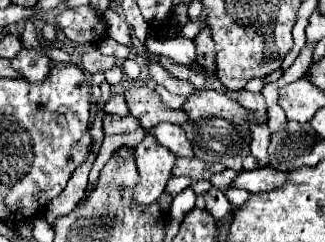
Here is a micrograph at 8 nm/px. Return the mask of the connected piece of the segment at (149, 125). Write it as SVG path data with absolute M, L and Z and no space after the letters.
M148 85L132 87L124 95L126 95L126 103L128 103L132 115L140 119L140 125L146 131L154 129L154 125L158 125L162 121L178 123L178 125L184 125L186 121L190 121L186 111L182 111L182 109L168 109L164 105L164 101L160 99L160 95L152 87L148 87Z

